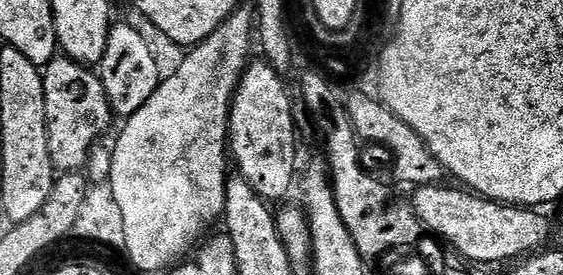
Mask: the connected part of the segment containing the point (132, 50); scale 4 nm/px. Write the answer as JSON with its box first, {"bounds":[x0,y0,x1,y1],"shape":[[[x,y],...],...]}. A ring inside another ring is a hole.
{"bounds":[97,21,161,117],"shape":[[[124,21],[114,24],[105,45],[105,53],[97,64],[97,74],[107,94],[107,100],[116,116],[126,117],[137,113],[153,93],[157,93],[161,80],[158,77],[156,62],[149,53],[149,46],[133,25]]]}

